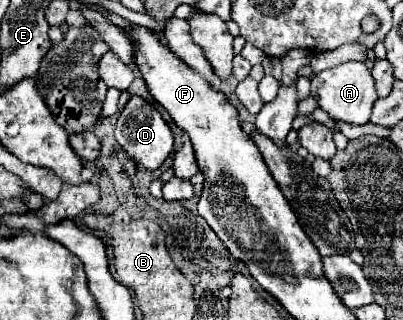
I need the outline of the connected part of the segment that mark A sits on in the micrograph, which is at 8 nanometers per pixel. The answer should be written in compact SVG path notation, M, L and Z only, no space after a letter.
M344 62L328 68L312 78L312 94L318 96L318 106L326 110L332 118L350 124L366 124L372 114L372 106L378 100L374 78L364 62Z

